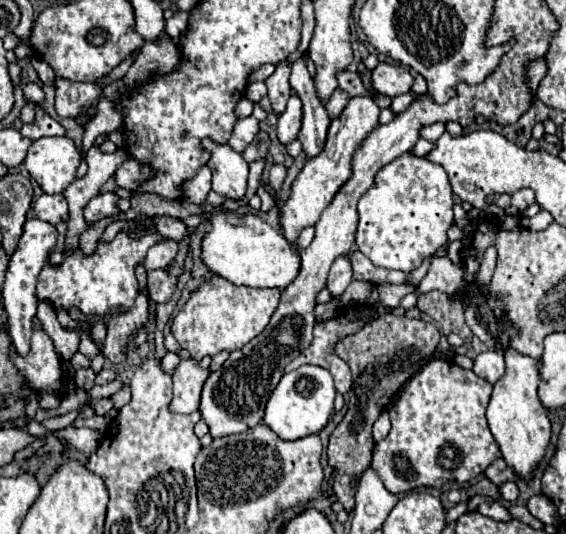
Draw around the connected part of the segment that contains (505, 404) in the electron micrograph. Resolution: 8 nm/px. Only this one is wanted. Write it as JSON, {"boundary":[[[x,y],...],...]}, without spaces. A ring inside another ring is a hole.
{"boundary":[[[508,348],[504,352],[506,358],[506,374],[494,384],[494,392],[488,404],[488,426],[492,436],[496,438],[504,462],[518,474],[520,480],[530,482],[534,476],[536,466],[544,460],[546,448],[550,444],[550,420],[546,416],[546,410],[542,408],[538,400],[538,368],[540,360],[522,356],[520,352]]]}

